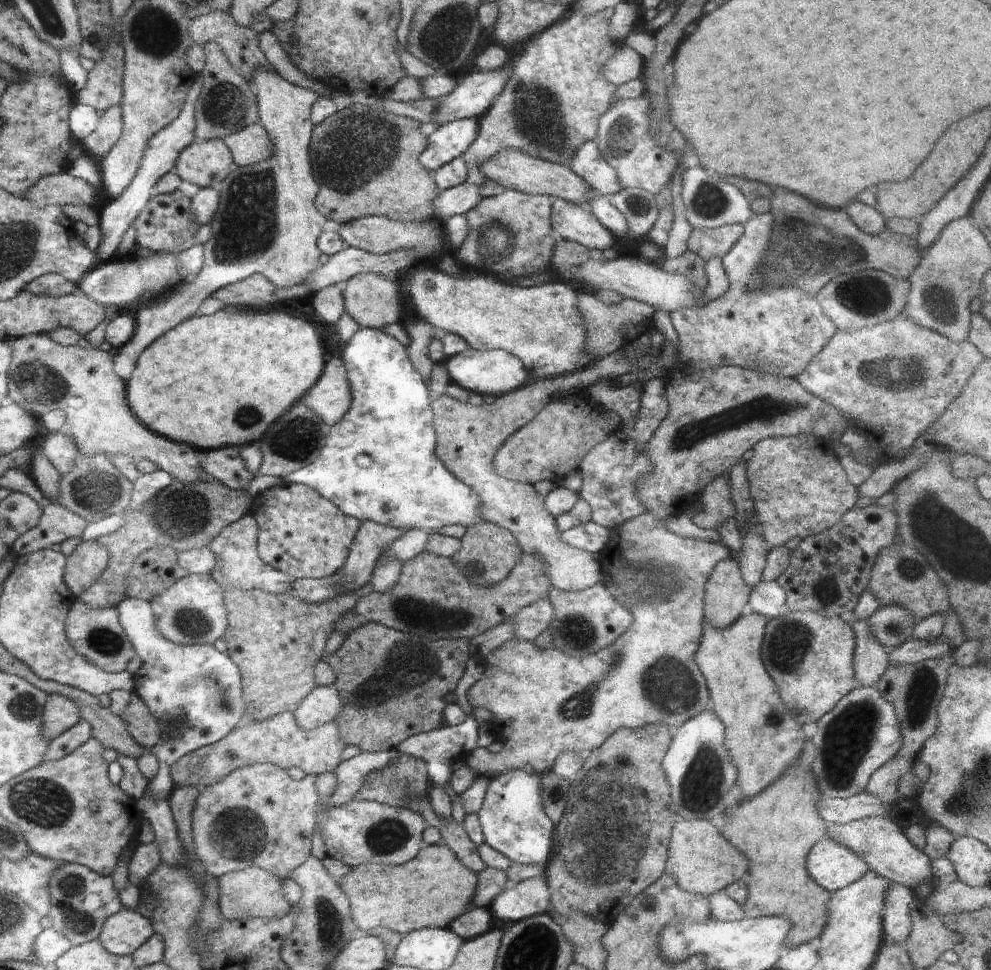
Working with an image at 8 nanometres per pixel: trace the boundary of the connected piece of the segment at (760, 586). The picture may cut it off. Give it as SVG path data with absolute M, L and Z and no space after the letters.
M762 579L751 589L746 612L760 613L767 619L780 616L787 610L786 597L785 590L778 584L777 579Z

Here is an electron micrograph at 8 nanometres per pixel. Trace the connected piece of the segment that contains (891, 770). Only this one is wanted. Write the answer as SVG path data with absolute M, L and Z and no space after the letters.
M898 756L886 761L871 774L865 790L884 803L898 801L901 798L897 786L905 774L913 772L913 765L914 760Z

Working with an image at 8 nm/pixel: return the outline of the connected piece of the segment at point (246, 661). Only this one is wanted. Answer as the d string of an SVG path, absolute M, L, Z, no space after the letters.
M370 582L333 596L319 603L302 600L292 590L271 593L260 589L242 590L232 587L223 591L227 610L228 628L223 634L227 643L227 654L240 669L243 693L247 704L247 718L263 721L283 712L293 712L298 705L317 687L314 669L326 658L327 640L335 631L337 622L355 610L357 602L373 590Z

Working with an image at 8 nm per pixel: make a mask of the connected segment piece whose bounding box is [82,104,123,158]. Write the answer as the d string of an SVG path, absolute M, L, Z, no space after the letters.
M113 104L102 112L94 132L82 141L87 154L104 158L112 150L123 129L122 115L121 104Z

